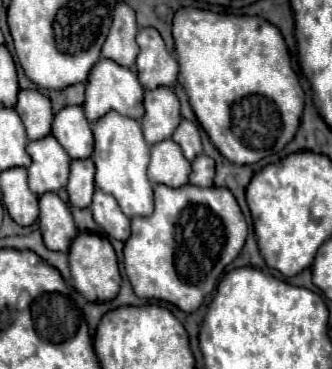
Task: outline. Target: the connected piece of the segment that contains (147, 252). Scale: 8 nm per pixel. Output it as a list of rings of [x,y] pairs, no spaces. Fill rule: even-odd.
[[[155,185],[155,211],[149,217],[133,217],[131,219],[131,237],[125,243],[125,273],[133,285],[137,297],[143,299],[159,299],[173,303],[185,313],[193,313],[203,303],[205,295],[209,295],[223,269],[239,255],[245,237],[247,237],[247,221],[241,213],[233,193],[229,189],[219,187],[195,187],[185,185],[179,189]]]

